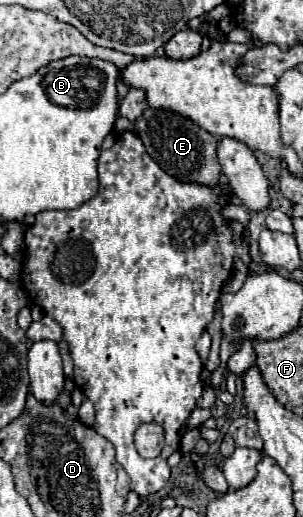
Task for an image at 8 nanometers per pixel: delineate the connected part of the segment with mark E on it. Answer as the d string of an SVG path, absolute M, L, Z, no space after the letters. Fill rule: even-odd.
M146 108L142 118L136 120L134 124L136 124L134 132L144 142L146 152L166 174L174 176L178 182L194 182L210 188L218 184L218 176L220 176L220 164L216 158L218 140L210 132L202 130L190 118L184 118L176 112L154 110L154 108Z

